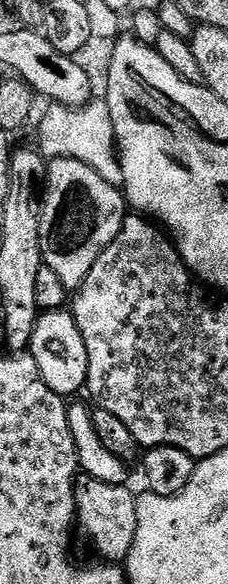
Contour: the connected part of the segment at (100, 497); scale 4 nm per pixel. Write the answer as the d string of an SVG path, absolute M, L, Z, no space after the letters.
M79 474L74 480L74 518L77 530L82 530L82 535L94 546L99 560L110 565L125 564L130 556L132 541L136 541L136 509L138 500L135 492L129 491L126 485L108 485L104 481L96 481L90 475Z

